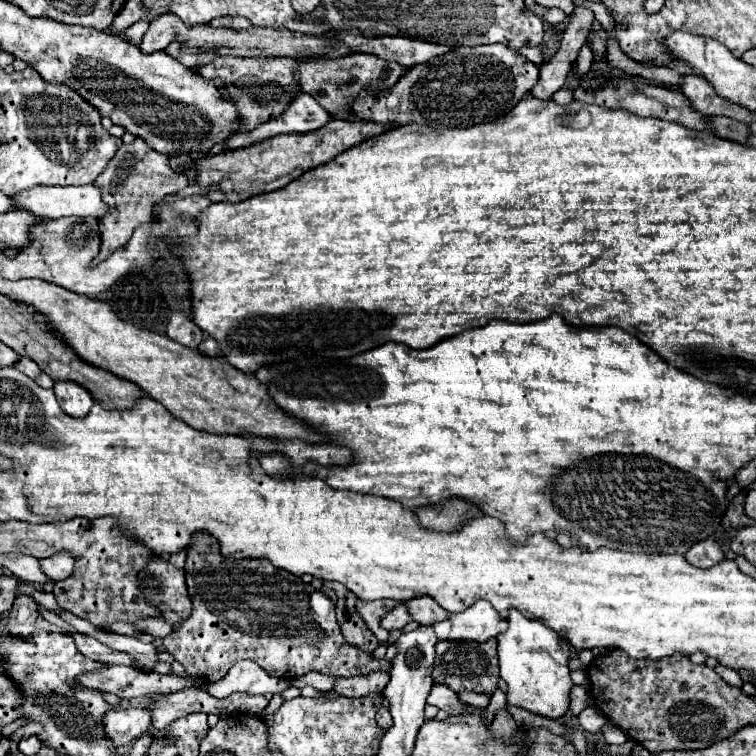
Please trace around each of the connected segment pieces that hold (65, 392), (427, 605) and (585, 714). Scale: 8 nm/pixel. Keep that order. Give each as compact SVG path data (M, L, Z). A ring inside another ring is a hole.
M55 382L53 390L55 390L57 402L63 408L63 412L73 416L73 418L87 416L91 406L95 404L91 394L73 382Z
M421 596L421 598L413 598L405 604L409 606L409 614L413 616L413 620L423 626L433 626L435 622L449 618L449 612L445 612L433 598Z
M585 708L579 716L577 716L581 728L589 734L597 734L601 730L601 714L593 708Z

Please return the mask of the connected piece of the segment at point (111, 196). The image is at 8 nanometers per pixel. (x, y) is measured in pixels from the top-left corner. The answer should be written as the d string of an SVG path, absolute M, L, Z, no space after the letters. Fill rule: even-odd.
M141 138L133 140L131 144L123 144L115 158L107 164L107 168L97 176L95 186L101 188L101 198L109 206L109 214L97 218L101 226L101 250L97 258L91 262L97 266L99 262L107 260L115 250L125 248L127 242L133 236L133 230L139 224L153 220L153 208L169 194L179 192L189 184L185 174L175 174L175 170L169 166L169 156L159 154L147 146Z

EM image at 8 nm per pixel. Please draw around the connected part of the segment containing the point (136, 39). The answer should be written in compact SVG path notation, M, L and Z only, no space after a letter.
M137 22L137 24L133 24L131 28L127 28L123 34L125 34L125 40L127 42L131 42L131 44L139 44L141 42L141 36L143 36L143 32L149 28L149 24L147 22Z

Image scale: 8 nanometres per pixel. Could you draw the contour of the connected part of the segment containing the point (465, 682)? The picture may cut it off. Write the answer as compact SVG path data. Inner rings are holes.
M439 640L433 680L449 686L453 692L471 690L493 694L499 680L499 662L497 662L497 640L489 640L483 644L463 642L463 640Z

